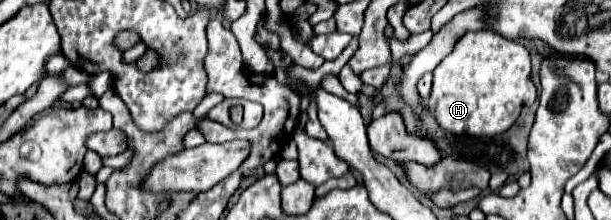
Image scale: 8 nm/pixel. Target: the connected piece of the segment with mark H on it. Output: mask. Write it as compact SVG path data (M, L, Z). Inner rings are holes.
M493 30L467 32L449 56L433 70L429 110L441 128L453 134L495 136L507 132L523 106L537 98L531 82L531 60L523 44L507 40Z

